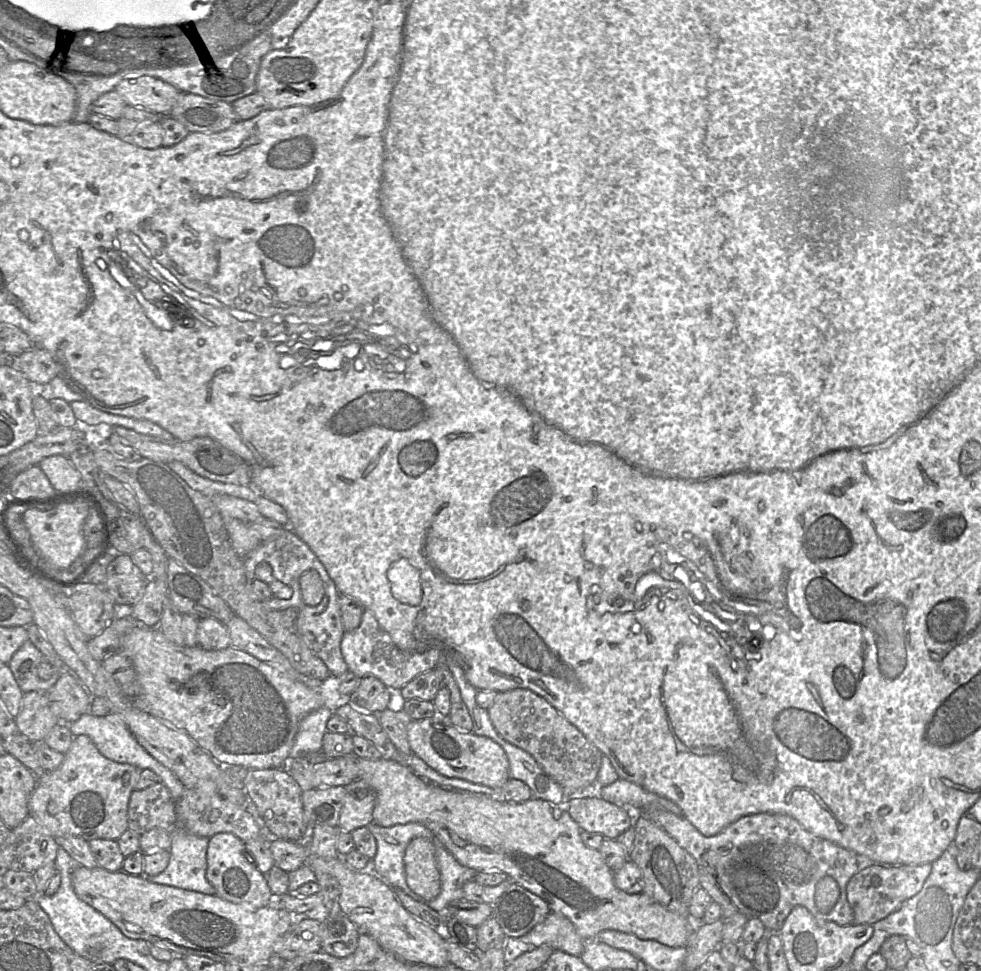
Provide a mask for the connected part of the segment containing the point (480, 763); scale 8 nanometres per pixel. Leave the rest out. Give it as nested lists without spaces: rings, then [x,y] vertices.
[[[448,716],[412,720],[408,741],[413,754],[444,776],[498,789],[510,779],[509,761],[503,748],[489,737],[459,730],[448,722]]]

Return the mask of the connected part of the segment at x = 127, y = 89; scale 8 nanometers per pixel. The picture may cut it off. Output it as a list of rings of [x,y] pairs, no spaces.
[[[151,76],[127,78],[114,89],[126,105],[168,116],[180,93],[173,85]]]

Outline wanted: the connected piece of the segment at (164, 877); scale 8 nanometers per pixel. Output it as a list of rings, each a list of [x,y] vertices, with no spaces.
[[[176,826],[170,833],[170,860],[160,874],[147,877],[151,882],[216,895],[206,878],[209,838],[199,837]]]

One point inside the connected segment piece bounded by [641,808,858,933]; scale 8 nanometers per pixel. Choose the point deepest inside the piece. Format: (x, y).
(767, 864)

